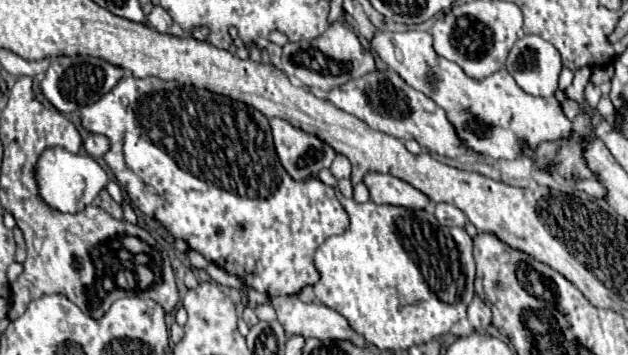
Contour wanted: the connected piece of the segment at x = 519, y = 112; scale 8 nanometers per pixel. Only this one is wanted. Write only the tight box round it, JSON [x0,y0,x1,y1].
[372,31,572,161]

